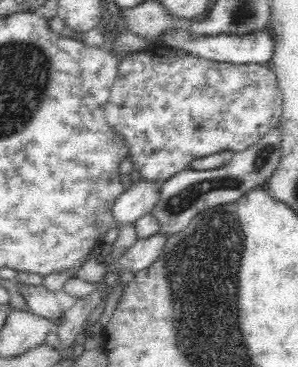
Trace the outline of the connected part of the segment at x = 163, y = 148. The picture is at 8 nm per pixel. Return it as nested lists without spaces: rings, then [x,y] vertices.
[[[150,44],[149,47],[141,51],[127,54],[119,60],[117,65],[117,76],[113,88],[111,89],[111,99],[107,103],[105,109],[105,119],[107,123],[125,137],[125,143],[129,145],[129,153],[133,169],[140,173],[141,179],[148,182],[165,181],[172,175],[177,175],[180,171],[190,167],[190,163],[194,159],[207,157],[220,151],[243,151],[250,145],[257,143],[268,131],[271,131],[280,123],[282,116],[282,106],[280,104],[280,92],[278,90],[278,80],[276,74],[272,71],[268,64],[263,63],[245,63],[235,65],[234,63],[209,61],[207,59],[187,54],[187,52],[171,50],[171,48],[163,48],[163,46]]]

